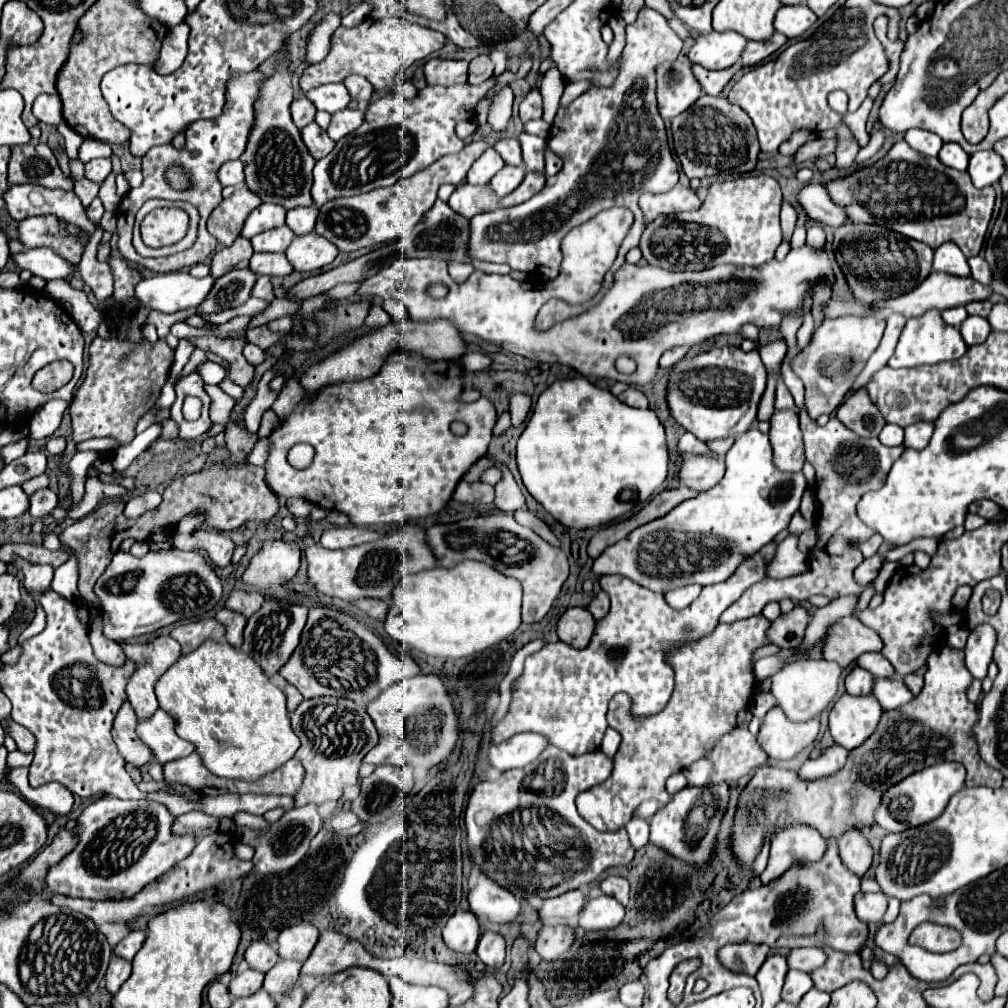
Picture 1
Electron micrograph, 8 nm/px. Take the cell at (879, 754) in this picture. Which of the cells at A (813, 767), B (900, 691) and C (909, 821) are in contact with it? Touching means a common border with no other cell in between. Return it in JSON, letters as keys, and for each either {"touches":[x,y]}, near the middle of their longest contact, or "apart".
{"A":{"touches":[826,775]},"B":{"touches":[901,706]},"C":{"touches":[910,775]}}

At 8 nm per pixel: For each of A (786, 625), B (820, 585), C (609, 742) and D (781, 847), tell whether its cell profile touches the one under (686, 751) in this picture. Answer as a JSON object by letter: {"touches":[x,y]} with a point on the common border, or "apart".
{"A":{"touches":[766,631]},"B":{"touches":[740,619]},"C":{"touches":[620,738]},"D":"apart"}

